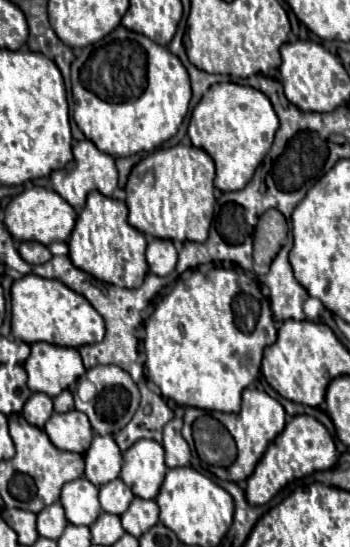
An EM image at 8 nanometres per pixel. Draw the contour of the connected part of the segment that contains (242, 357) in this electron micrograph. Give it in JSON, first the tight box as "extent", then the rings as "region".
{"extent":[143,268,277,412],"region":[[[211,268],[207,272],[201,272],[201,270],[193,270],[189,278],[181,280],[163,300],[161,304],[157,306],[157,310],[151,314],[151,318],[147,320],[145,324],[145,338],[143,338],[143,344],[145,344],[145,366],[147,366],[147,374],[149,374],[149,380],[157,384],[157,388],[161,390],[161,394],[165,398],[171,398],[175,400],[177,404],[183,404],[183,406],[195,406],[195,408],[203,408],[203,410],[217,410],[217,412],[237,412],[241,408],[241,392],[243,388],[247,388],[259,374],[259,366],[261,366],[261,356],[263,356],[263,350],[273,344],[277,340],[277,328],[275,328],[275,316],[273,312],[267,308],[267,320],[255,320],[255,326],[253,330],[241,330],[237,328],[235,324],[235,314],[233,314],[233,298],[241,292],[241,284],[239,284],[239,272],[235,268]]]}

